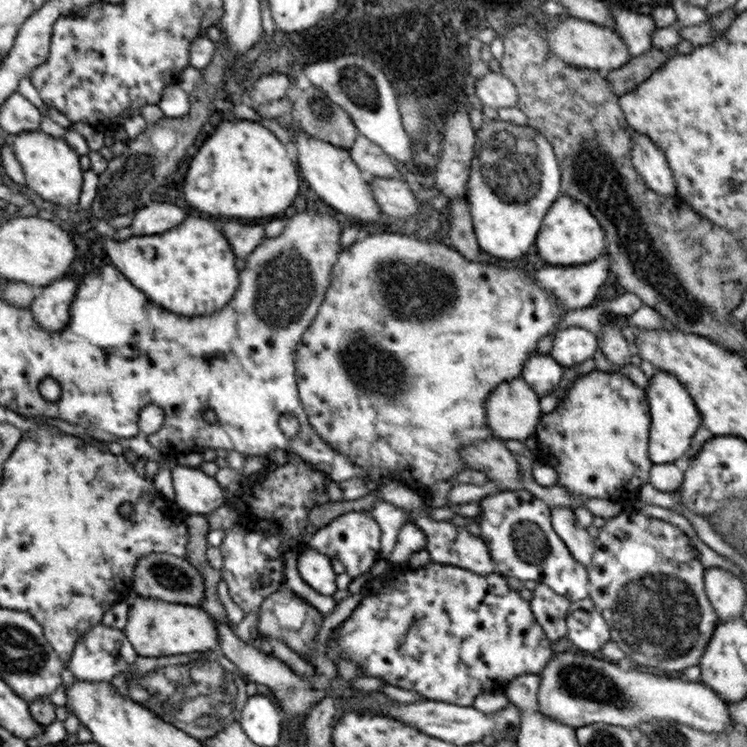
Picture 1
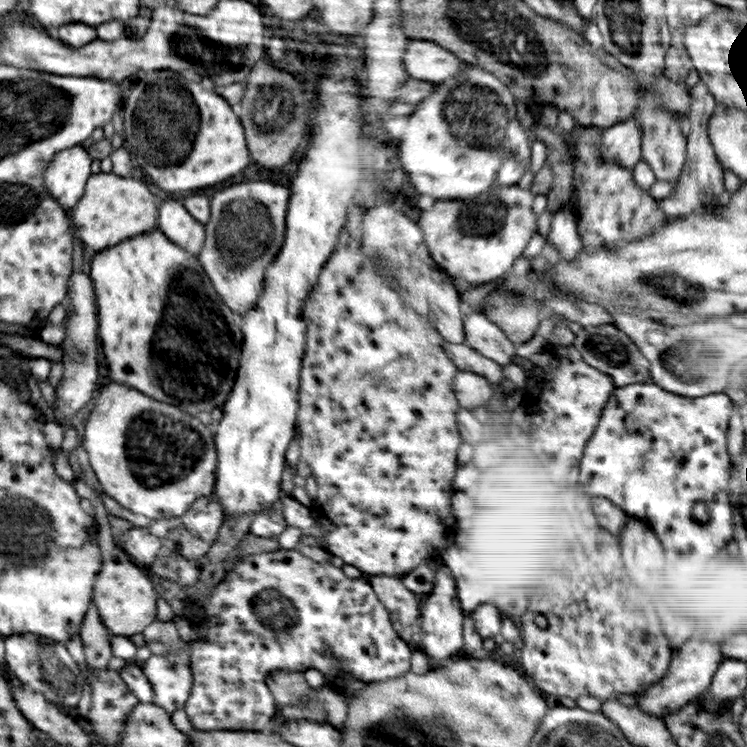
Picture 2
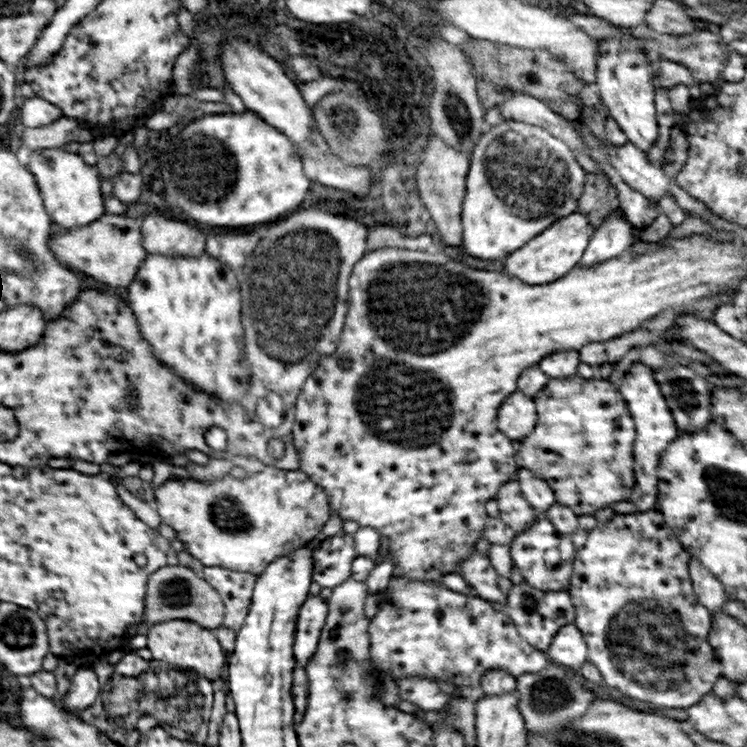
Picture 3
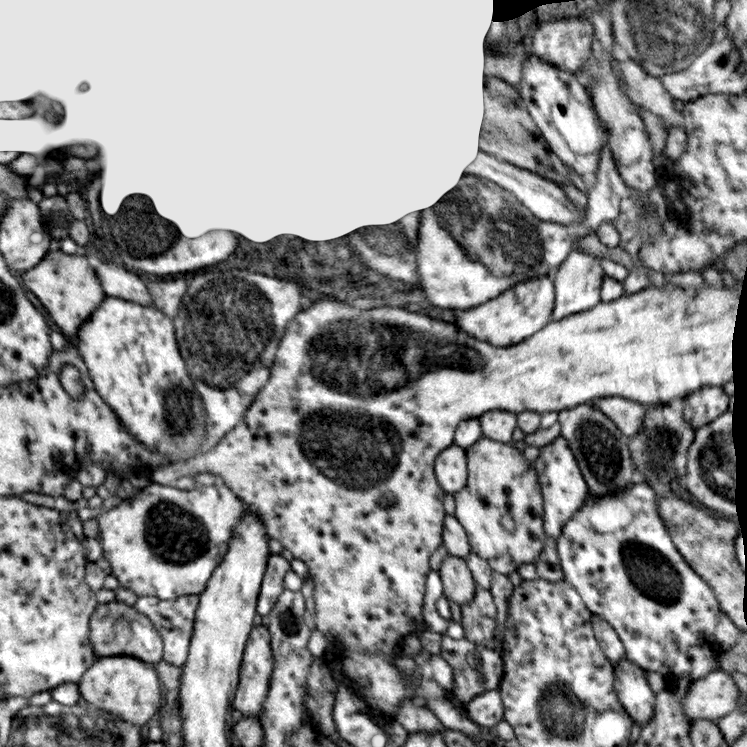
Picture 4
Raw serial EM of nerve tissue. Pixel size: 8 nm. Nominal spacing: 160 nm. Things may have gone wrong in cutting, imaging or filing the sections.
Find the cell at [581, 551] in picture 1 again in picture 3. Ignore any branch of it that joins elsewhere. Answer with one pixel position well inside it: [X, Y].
[539, 494]

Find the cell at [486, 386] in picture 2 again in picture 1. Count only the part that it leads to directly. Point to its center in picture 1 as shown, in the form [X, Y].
[513, 410]

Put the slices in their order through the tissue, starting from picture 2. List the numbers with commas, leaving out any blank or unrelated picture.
2, 4, 3, 1

